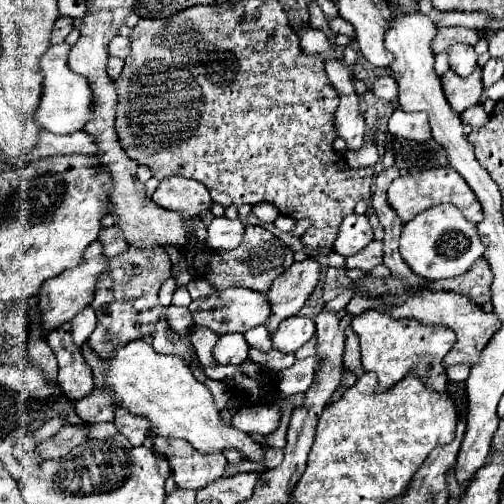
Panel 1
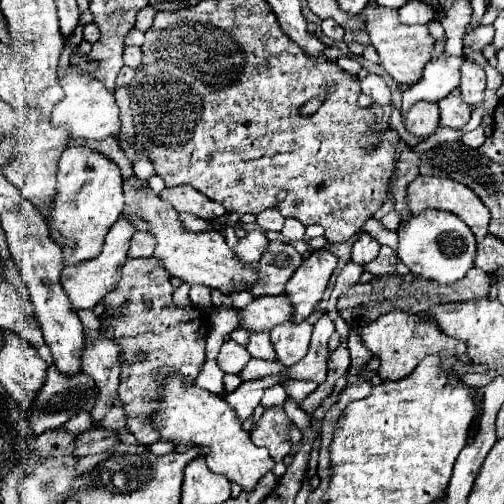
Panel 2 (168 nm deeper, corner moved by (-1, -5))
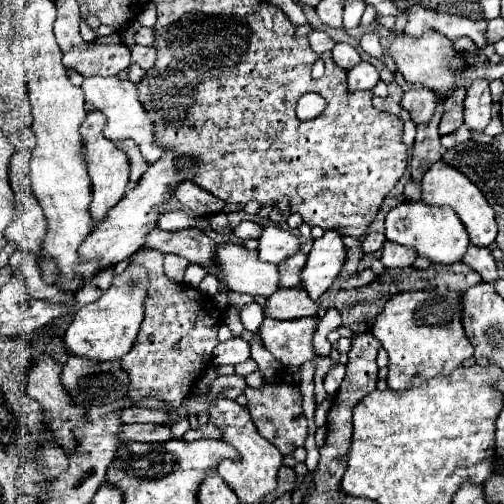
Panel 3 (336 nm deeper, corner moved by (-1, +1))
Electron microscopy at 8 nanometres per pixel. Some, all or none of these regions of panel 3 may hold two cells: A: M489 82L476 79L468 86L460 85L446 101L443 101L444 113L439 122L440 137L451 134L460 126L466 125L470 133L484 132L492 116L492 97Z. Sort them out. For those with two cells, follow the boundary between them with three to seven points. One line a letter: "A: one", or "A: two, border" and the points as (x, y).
A: two, border (467, 86), (462, 107), (464, 124)

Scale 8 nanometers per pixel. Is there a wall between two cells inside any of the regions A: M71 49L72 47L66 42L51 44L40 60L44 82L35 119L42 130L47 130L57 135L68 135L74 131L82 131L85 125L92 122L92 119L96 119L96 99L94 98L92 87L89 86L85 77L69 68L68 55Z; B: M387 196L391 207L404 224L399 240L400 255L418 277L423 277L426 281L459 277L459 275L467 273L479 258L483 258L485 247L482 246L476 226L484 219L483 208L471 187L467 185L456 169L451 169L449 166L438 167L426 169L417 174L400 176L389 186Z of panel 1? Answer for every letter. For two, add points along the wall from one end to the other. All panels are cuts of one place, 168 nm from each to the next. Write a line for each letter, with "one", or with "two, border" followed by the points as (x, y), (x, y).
A: one
B: two, border (404, 224), (421, 210), (440, 203), (452, 204), (475, 224)

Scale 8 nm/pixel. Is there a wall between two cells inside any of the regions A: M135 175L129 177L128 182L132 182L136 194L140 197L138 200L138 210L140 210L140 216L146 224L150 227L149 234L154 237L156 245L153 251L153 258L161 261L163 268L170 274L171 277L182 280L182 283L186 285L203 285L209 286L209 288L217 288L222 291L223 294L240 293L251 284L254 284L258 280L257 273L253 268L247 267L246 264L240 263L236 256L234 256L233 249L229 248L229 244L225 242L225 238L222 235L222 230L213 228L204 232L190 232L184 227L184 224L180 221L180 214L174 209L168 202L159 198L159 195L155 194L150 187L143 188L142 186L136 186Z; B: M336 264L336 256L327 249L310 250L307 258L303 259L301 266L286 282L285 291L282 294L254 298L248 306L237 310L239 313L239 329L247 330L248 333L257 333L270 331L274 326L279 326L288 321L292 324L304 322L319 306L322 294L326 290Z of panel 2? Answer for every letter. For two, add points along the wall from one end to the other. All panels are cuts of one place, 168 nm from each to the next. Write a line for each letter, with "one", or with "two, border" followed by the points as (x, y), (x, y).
A: one
B: two, border (283, 293), (292, 309), (289, 321)

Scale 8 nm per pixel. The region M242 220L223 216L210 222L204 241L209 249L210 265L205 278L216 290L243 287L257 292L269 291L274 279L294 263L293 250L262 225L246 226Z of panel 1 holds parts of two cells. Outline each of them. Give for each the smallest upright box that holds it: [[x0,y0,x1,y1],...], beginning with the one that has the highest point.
[[204,216,246,250],[205,225,294,292]]

